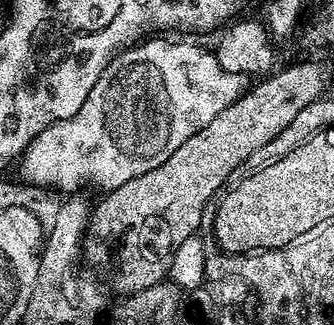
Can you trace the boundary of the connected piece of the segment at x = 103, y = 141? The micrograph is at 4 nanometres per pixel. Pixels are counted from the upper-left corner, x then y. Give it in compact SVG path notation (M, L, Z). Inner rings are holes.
M147 38L121 52L100 74L96 86L92 86L84 106L72 114L72 118L48 126L26 147L20 157L22 172L29 183L62 194L74 194L81 184L109 190L124 186L132 178L148 170L156 170L198 128L208 126L220 110L236 102L244 91L244 77L240 72L229 72L220 66L217 55L198 44L173 44L170 38Z

